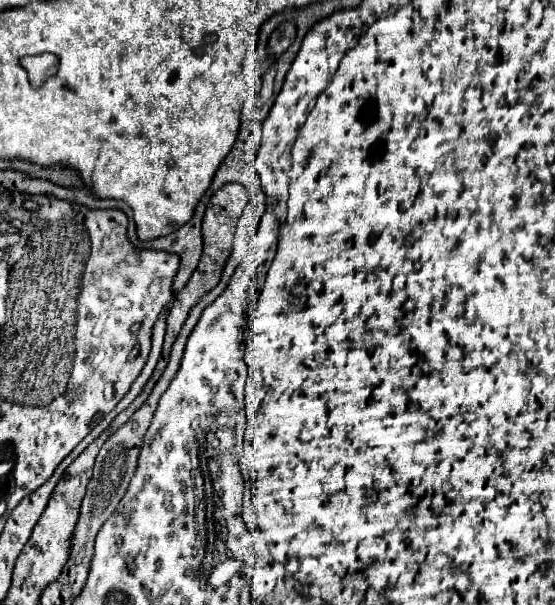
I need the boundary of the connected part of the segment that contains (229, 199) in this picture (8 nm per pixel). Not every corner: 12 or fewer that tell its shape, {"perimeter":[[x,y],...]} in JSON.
{"perimeter":[[237,182],[211,196],[203,256],[185,286],[187,314],[217,286],[249,194]]}

